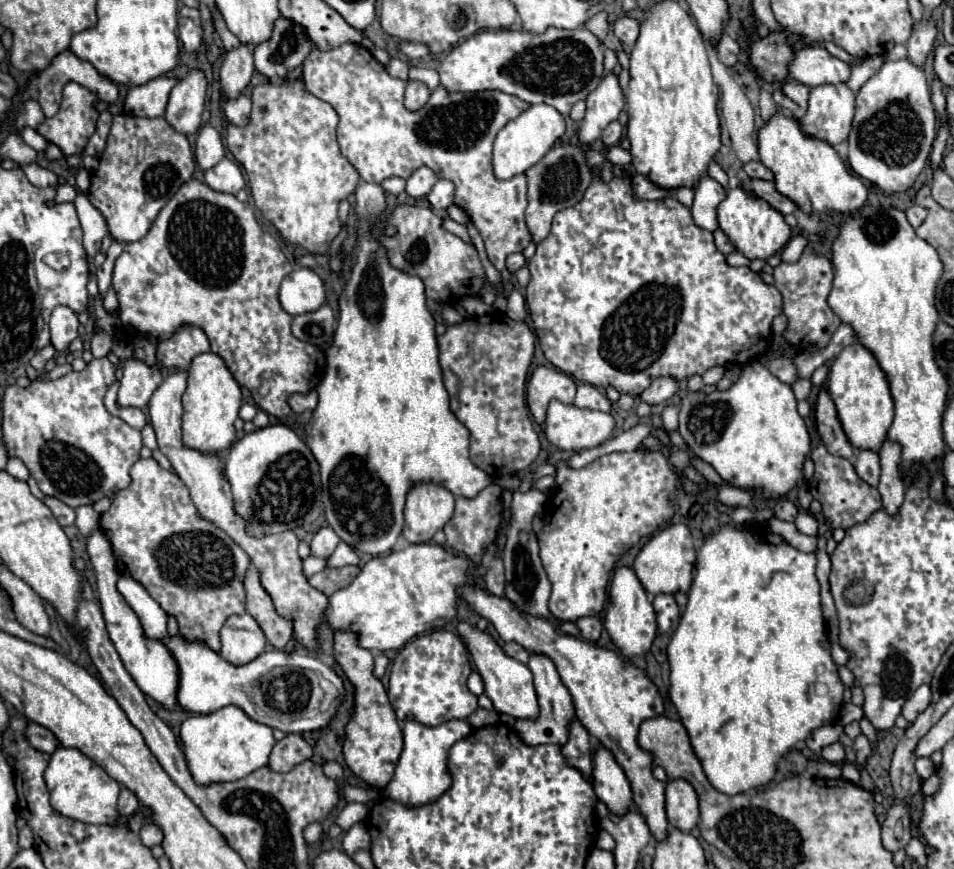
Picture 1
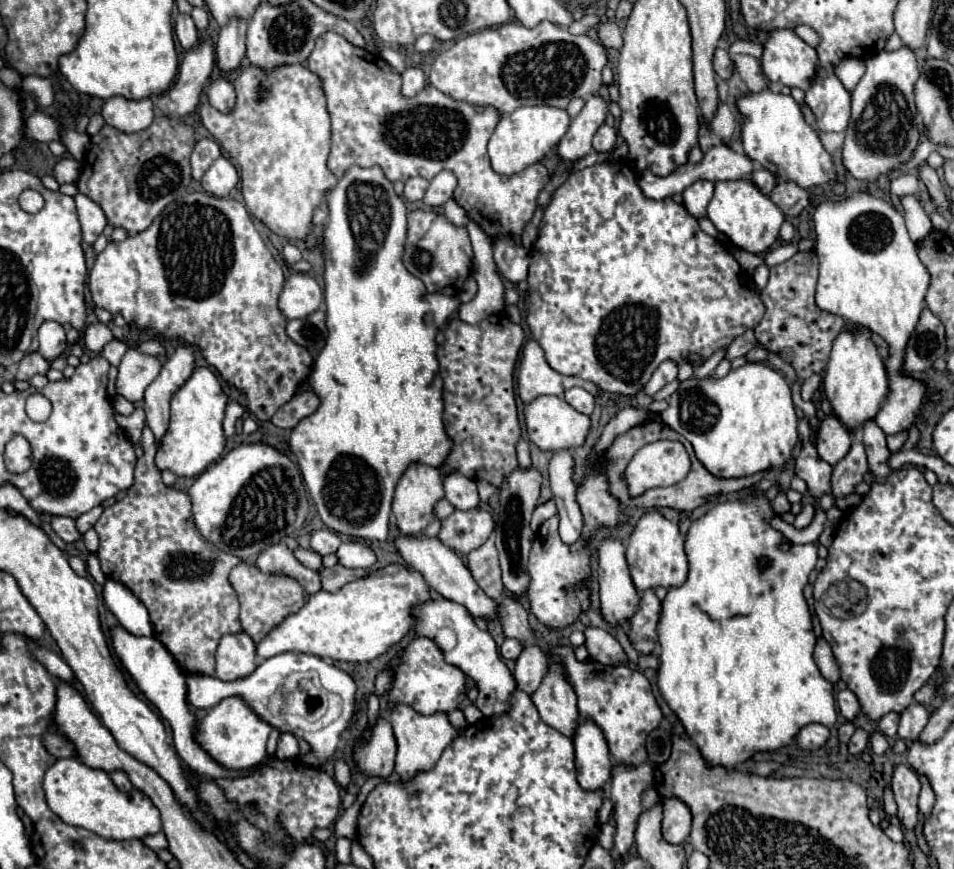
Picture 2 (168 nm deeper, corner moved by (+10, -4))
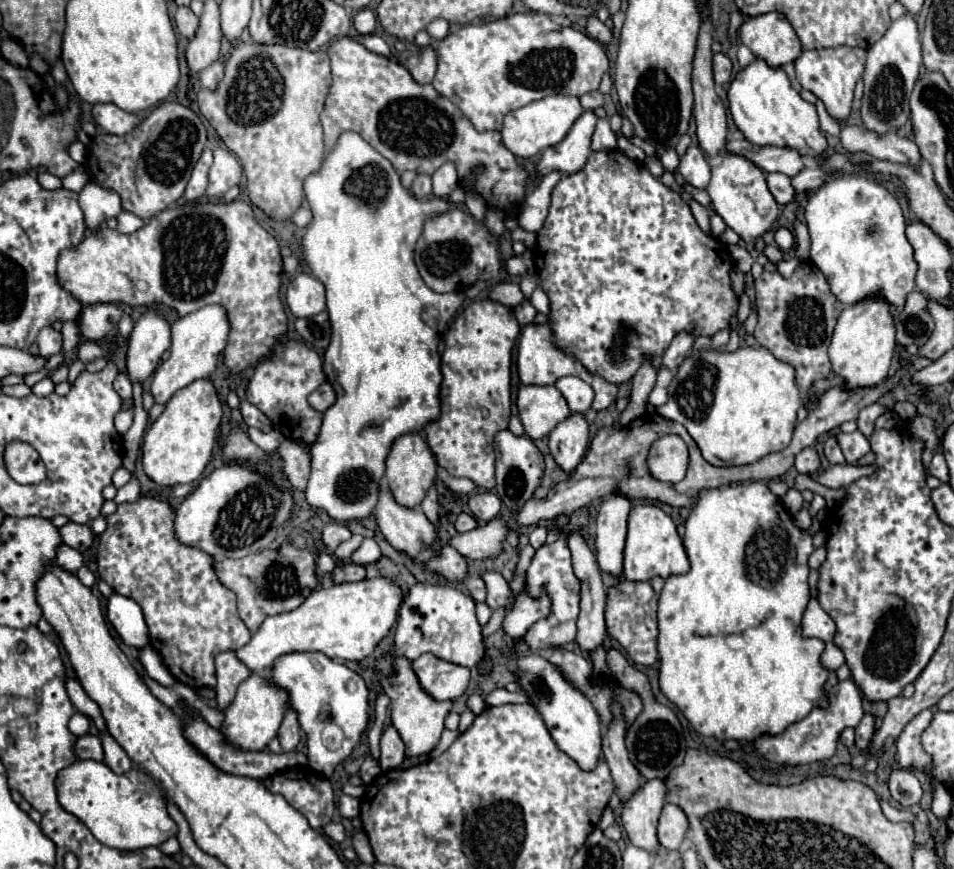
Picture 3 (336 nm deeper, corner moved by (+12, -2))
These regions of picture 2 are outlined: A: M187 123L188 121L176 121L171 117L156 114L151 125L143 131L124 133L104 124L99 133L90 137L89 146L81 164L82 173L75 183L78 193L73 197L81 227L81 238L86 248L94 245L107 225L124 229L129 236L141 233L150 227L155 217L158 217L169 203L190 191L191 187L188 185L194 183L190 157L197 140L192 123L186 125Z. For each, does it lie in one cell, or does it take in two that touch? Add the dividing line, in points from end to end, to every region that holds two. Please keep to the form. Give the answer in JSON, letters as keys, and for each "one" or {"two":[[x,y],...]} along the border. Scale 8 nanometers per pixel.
{"A":{"two":[[78,192],[85,194],[100,207],[107,224]]}}

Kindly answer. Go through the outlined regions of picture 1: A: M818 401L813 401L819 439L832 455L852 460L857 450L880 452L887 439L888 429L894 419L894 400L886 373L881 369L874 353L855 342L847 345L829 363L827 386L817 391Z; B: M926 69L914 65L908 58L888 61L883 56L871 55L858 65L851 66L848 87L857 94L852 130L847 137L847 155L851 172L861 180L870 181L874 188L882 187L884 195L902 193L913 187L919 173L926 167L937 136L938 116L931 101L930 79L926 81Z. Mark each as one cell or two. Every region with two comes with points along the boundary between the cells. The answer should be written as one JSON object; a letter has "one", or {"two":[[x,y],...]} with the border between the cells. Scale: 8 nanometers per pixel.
{"A":{"two":[[825,389],[835,405],[837,417],[845,435],[856,450]]},"B":{"two":[[885,59],[877,71],[855,92]]}}

